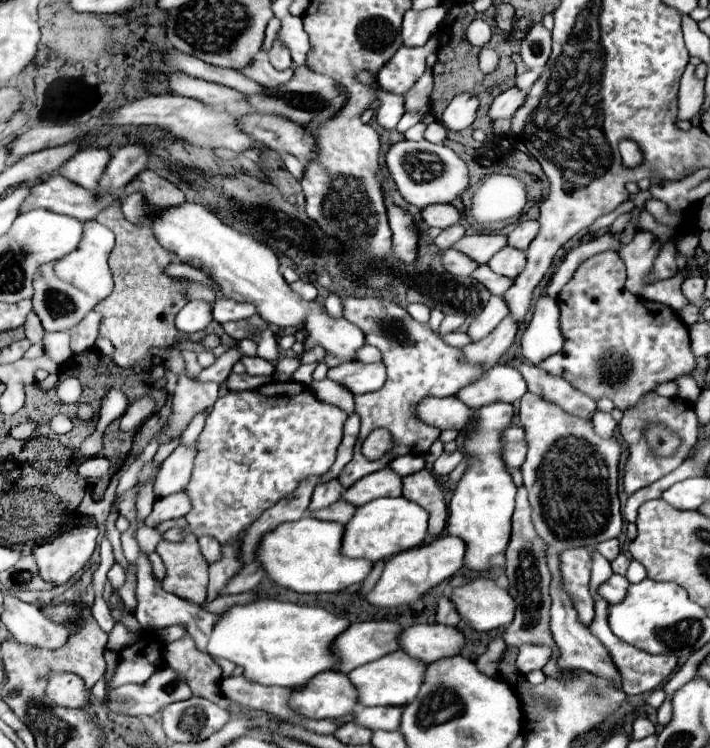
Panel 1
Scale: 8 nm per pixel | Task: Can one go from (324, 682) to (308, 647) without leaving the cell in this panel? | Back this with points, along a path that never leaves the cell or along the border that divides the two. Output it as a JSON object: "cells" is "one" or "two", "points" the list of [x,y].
{"cells":"two","points":[[292,690],[304,687],[319,673],[334,669]]}

